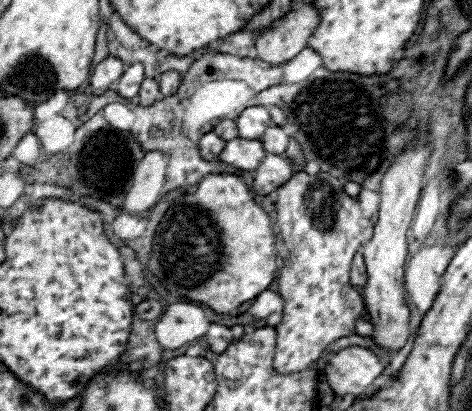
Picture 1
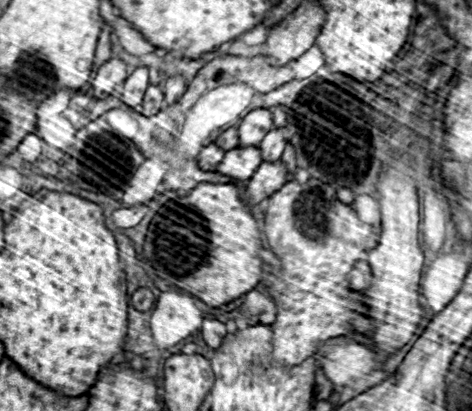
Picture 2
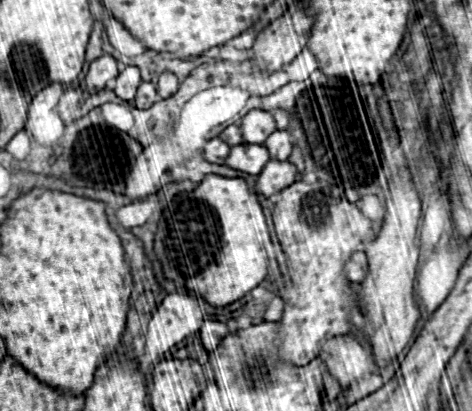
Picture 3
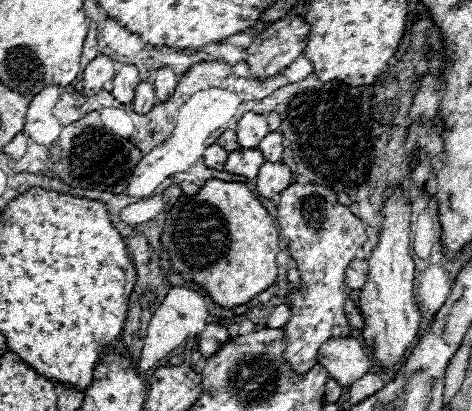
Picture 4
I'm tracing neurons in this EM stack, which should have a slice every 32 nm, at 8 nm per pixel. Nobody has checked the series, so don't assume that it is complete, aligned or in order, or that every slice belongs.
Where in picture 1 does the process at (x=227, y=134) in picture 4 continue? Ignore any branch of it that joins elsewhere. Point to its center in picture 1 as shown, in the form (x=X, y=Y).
(x=228, y=131)

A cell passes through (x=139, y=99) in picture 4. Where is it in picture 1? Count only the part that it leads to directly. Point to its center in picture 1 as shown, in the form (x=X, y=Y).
(x=150, y=90)

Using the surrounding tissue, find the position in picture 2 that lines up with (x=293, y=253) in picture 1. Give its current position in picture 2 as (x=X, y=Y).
(x=280, y=261)

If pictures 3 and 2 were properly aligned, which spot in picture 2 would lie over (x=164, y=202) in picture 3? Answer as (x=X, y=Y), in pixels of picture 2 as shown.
(x=157, y=207)

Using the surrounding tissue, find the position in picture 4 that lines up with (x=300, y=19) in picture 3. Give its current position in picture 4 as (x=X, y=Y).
(x=299, y=24)

